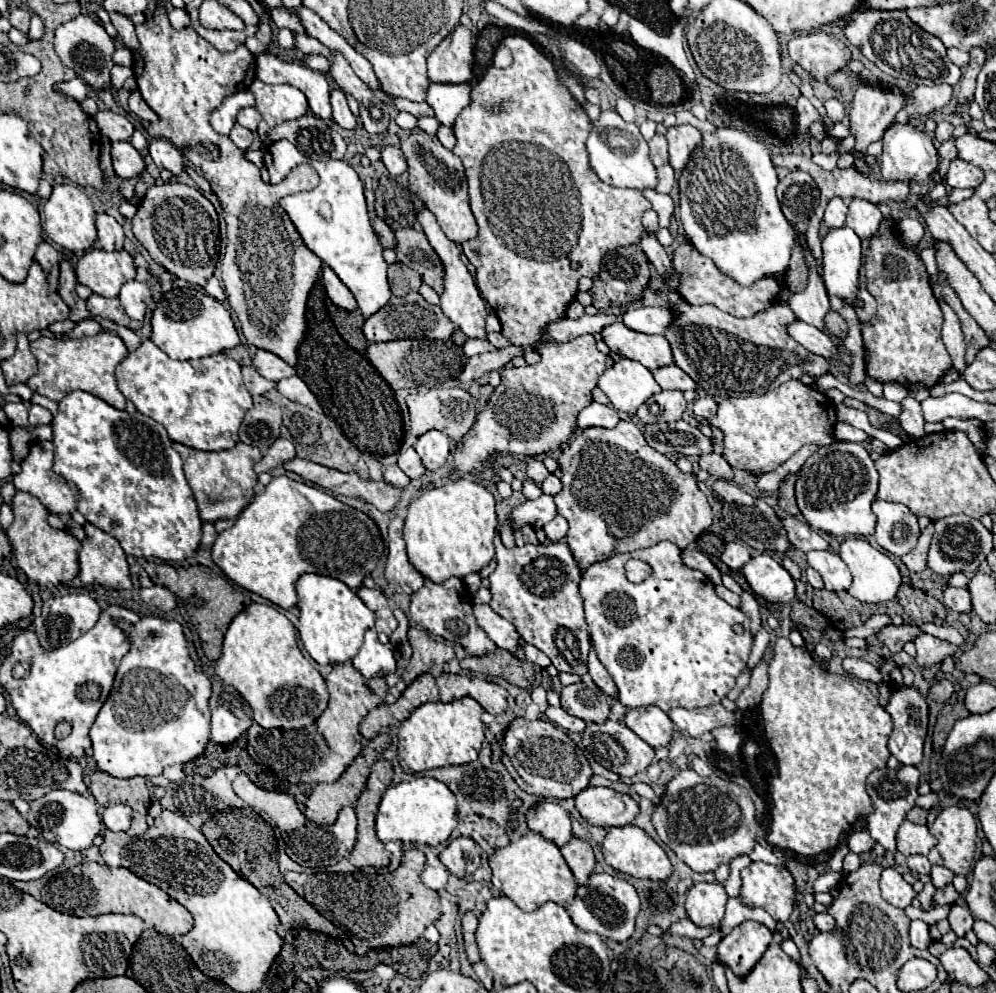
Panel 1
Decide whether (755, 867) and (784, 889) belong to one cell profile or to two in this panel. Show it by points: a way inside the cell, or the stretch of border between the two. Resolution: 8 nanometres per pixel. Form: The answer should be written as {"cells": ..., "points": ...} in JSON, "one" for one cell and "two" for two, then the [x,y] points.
{"cells":"one","points":[[764,880]]}

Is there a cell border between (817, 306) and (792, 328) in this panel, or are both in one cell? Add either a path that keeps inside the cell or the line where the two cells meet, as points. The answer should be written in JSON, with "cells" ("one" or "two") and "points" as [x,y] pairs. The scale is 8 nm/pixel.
{"cells":"two","points":[[793,318],[803,320],[815,326],[818,330],[825,332],[834,343],[834,346],[842,350]]}

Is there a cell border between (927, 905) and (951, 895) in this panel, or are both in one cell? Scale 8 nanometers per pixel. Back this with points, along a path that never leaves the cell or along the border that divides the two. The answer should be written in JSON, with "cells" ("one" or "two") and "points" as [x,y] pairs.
{"cells":"two","points":[[936,905],[934,902],[934,894],[936,893],[937,889]]}

